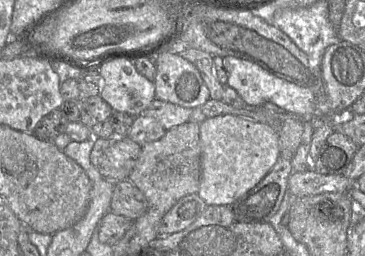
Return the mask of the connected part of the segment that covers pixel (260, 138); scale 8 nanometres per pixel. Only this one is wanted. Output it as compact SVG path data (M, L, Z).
M235 115L200 123L201 184L198 195L208 206L231 205L253 189L281 155L279 133L269 125Z

